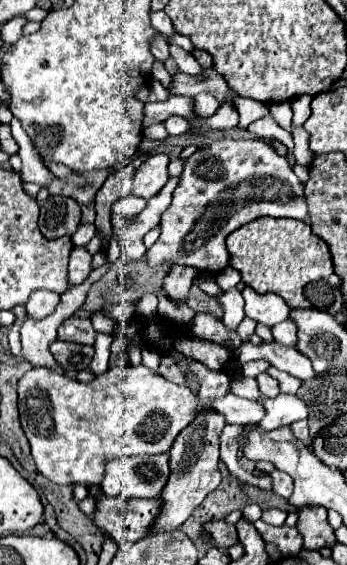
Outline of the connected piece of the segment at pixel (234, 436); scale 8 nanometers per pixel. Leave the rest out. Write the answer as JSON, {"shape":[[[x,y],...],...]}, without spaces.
{"shape":[[[226,425],[220,435],[220,459],[226,463],[228,471],[233,477],[249,484],[256,485],[260,489],[270,491],[270,477],[268,475],[254,476],[240,467],[237,459],[240,441],[252,431],[250,425]]]}

